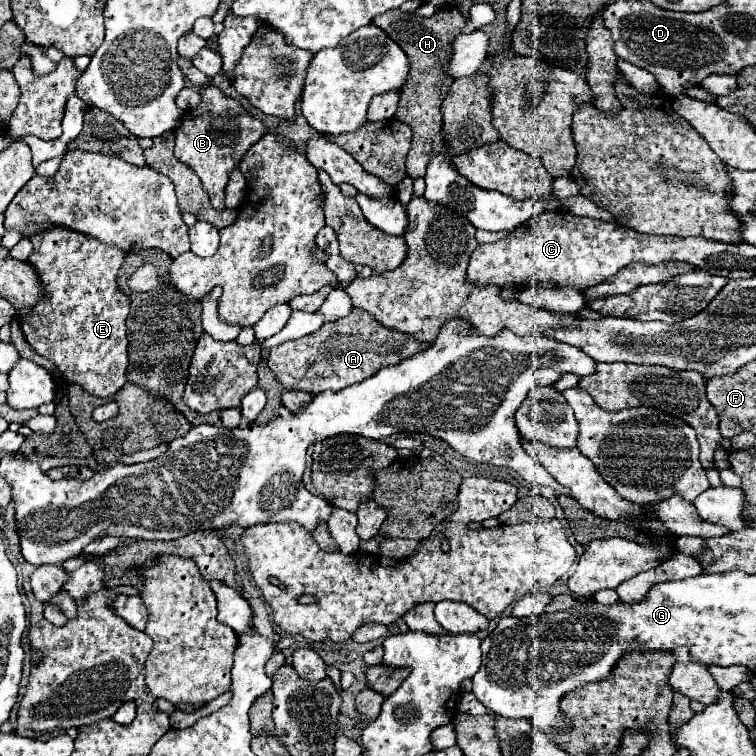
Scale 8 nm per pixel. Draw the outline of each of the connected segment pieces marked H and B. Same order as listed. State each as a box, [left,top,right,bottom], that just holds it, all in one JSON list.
[[375,8,465,178],[175,86,269,210]]

